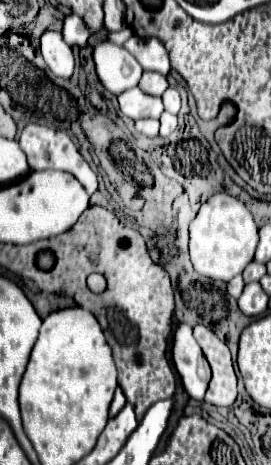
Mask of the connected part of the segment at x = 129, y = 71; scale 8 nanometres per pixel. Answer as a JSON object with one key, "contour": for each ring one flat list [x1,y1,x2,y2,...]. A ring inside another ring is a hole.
{"contour":[[100,42,94,46,94,62,102,86,116,96,140,82,142,66,122,46]]}

